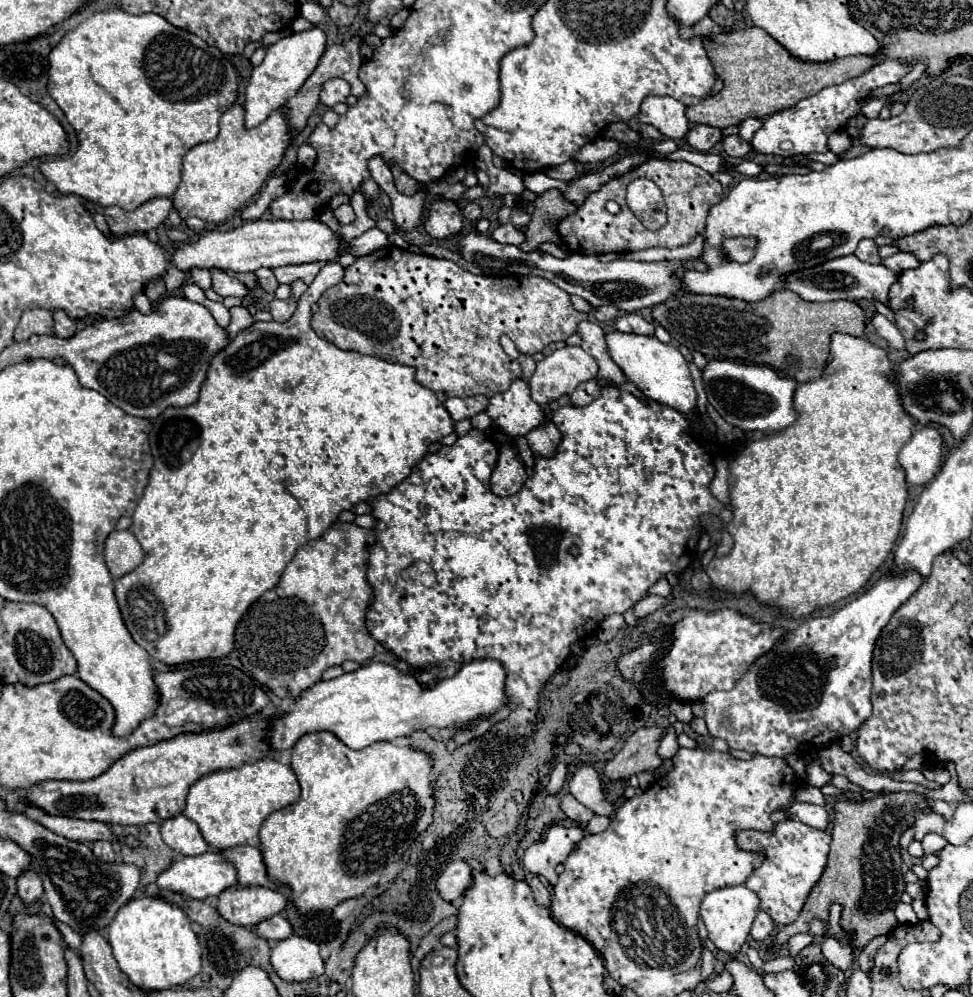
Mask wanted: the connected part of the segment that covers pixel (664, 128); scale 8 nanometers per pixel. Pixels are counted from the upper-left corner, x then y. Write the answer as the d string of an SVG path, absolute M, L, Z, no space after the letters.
M650 95L642 101L642 107L636 117L640 123L654 125L666 137L680 141L686 135L686 131L690 129L688 119L684 117L684 109L686 107L674 97Z

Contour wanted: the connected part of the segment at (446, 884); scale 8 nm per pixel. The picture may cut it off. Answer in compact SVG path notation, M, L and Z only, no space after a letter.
M454 861L452 865L448 865L436 881L440 897L450 903L460 899L466 893L466 889L472 885L472 871L474 869L464 861Z

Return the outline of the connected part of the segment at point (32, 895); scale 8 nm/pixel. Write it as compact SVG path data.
M24 871L18 879L16 879L16 885L18 885L18 895L22 897L24 903L32 903L36 899L42 897L42 881L40 881L40 875L36 871Z

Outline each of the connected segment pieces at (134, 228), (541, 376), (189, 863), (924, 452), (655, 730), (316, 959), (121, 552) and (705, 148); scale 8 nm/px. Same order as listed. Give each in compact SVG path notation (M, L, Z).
M156 197L146 201L136 211L126 211L120 207L106 207L104 217L112 233L116 235L130 235L130 233L144 233L150 229L160 227L172 209L172 201L166 197Z
M562 347L538 363L528 381L532 399L538 405L548 405L562 395L574 393L580 383L590 381L596 373L598 363L582 347Z
M208 851L204 855L184 857L184 859L172 863L172 867L168 871L164 871L156 883L162 889L172 889L172 891L184 893L186 897L192 897L192 899L206 899L210 895L220 895L228 887L234 887L238 883L238 877L236 877L234 865L220 851Z
M918 427L912 439L900 449L900 465L906 471L906 481L912 485L926 485L942 461L942 435L936 427Z
M648 727L648 729L634 731L624 743L622 751L616 753L606 763L604 775L608 779L628 779L630 775L656 769L662 763L656 751L664 735L666 735L666 729L662 727Z
M298 935L278 941L270 961L284 981L308 981L324 973L320 945Z
M112 531L104 543L104 559L114 577L120 577L140 565L144 551L130 531Z
M694 125L690 129L690 133L686 135L686 141L692 149L708 153L718 141L722 141L722 129L716 127L708 127L708 125Z

